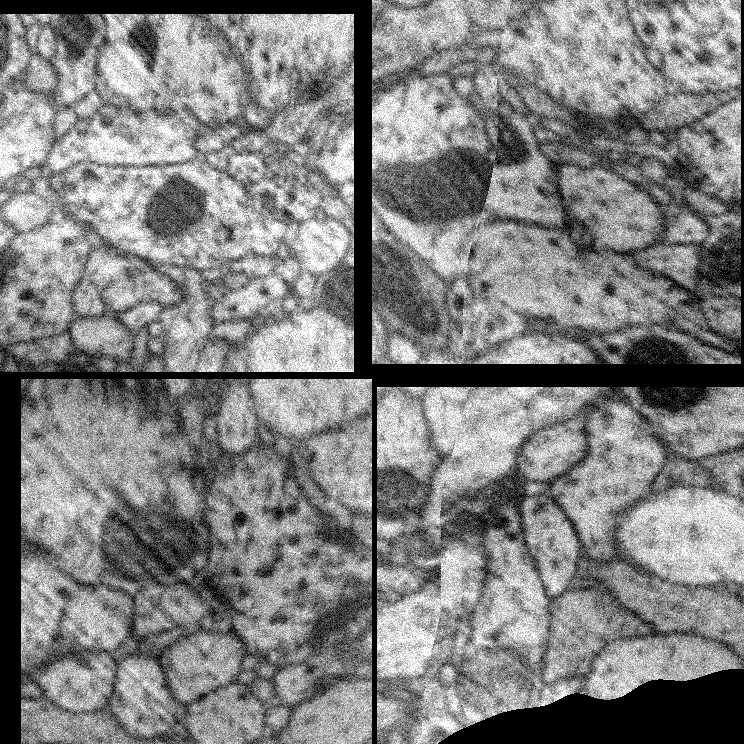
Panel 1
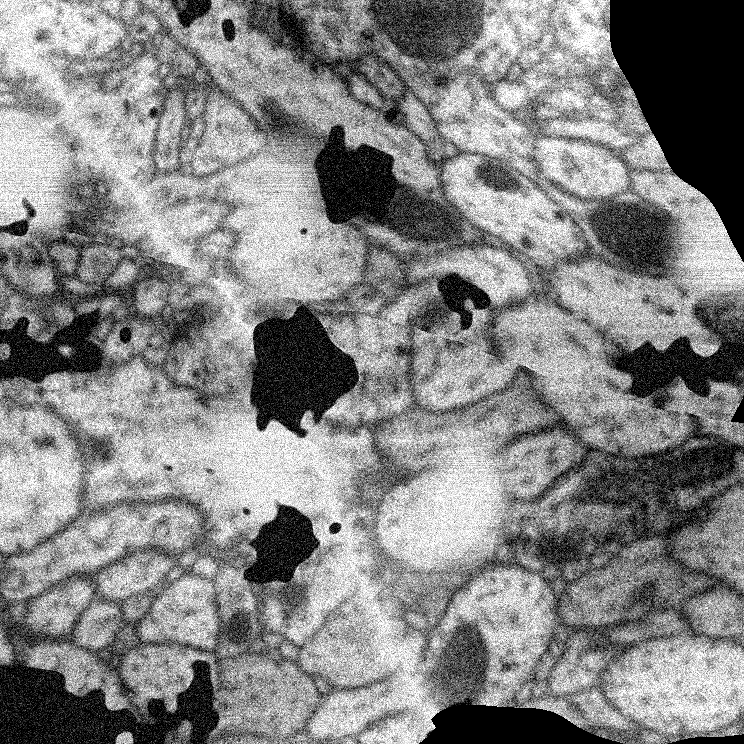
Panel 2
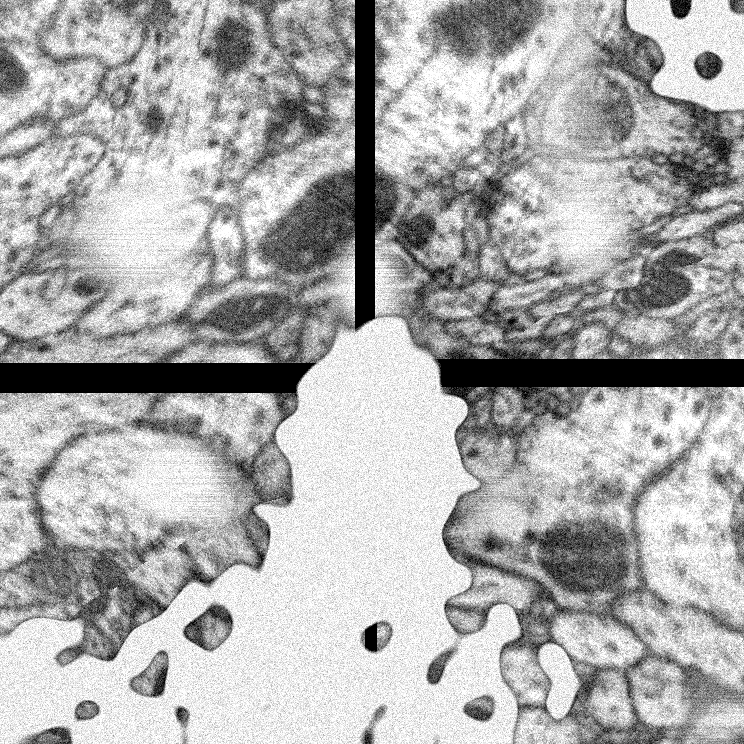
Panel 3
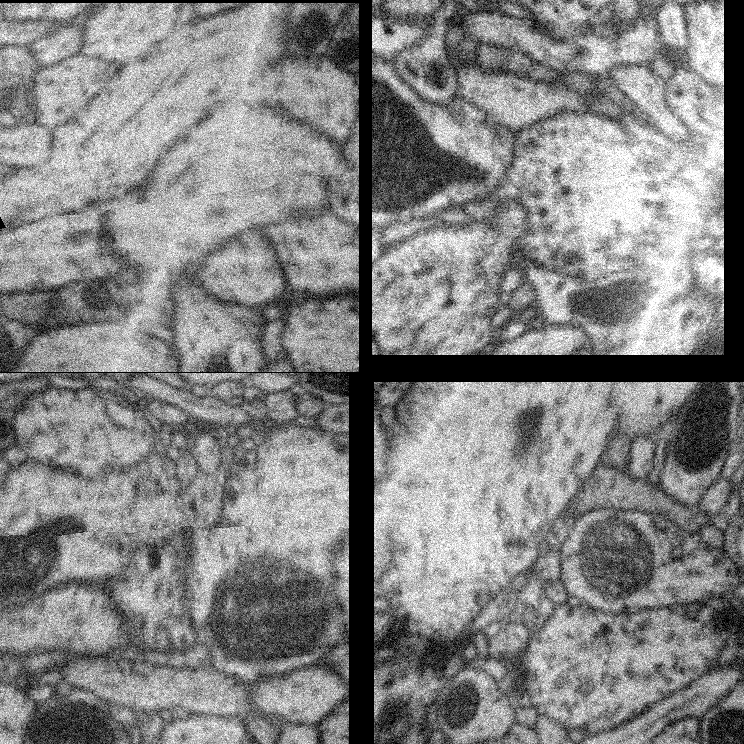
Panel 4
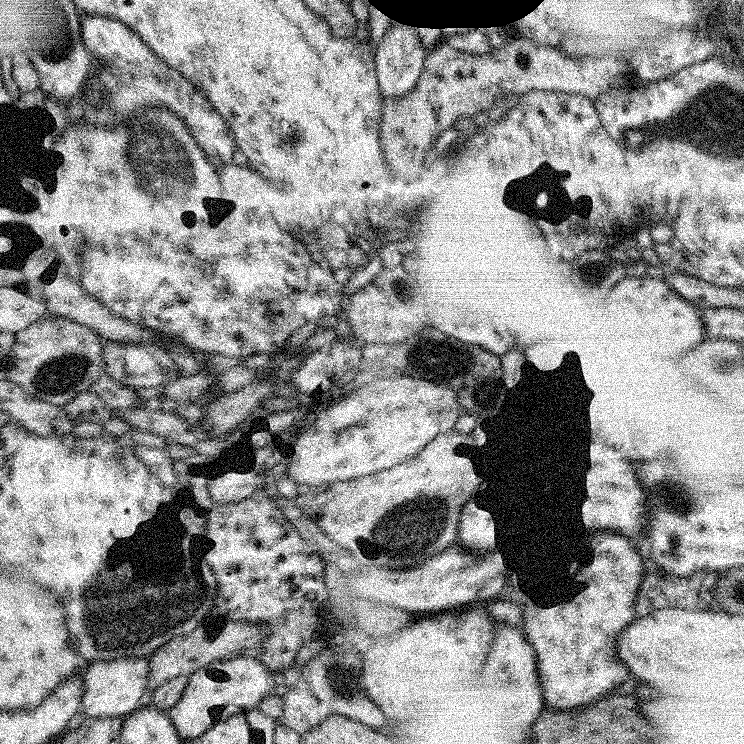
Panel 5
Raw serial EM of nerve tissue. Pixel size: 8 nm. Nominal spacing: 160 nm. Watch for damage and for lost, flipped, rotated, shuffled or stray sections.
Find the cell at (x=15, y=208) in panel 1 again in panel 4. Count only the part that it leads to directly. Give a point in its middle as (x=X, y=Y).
(x=695, y=700)

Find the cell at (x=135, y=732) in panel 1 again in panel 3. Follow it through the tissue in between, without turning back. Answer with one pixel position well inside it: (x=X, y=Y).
(x=609, y=703)

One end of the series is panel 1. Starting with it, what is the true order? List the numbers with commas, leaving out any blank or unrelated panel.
1, 5, 4, 3, 2

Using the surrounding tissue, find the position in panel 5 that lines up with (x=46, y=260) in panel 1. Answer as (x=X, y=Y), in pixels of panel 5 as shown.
(x=57, y=348)

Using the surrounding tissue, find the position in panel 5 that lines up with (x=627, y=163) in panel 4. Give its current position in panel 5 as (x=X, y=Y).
(x=515, y=129)

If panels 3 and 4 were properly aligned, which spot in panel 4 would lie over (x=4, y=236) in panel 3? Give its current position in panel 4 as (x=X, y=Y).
(x=459, y=294)

